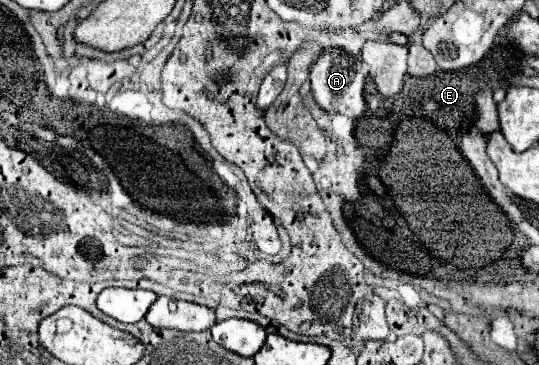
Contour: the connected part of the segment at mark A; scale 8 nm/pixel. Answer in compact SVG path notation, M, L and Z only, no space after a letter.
M332 49L332 51L318 55L318 59L314 61L312 71L310 71L310 83L312 83L312 95L320 109L340 113L350 119L358 119L364 115L366 103L362 97L362 87L364 87L362 63L356 61L356 57L348 55L346 51Z

